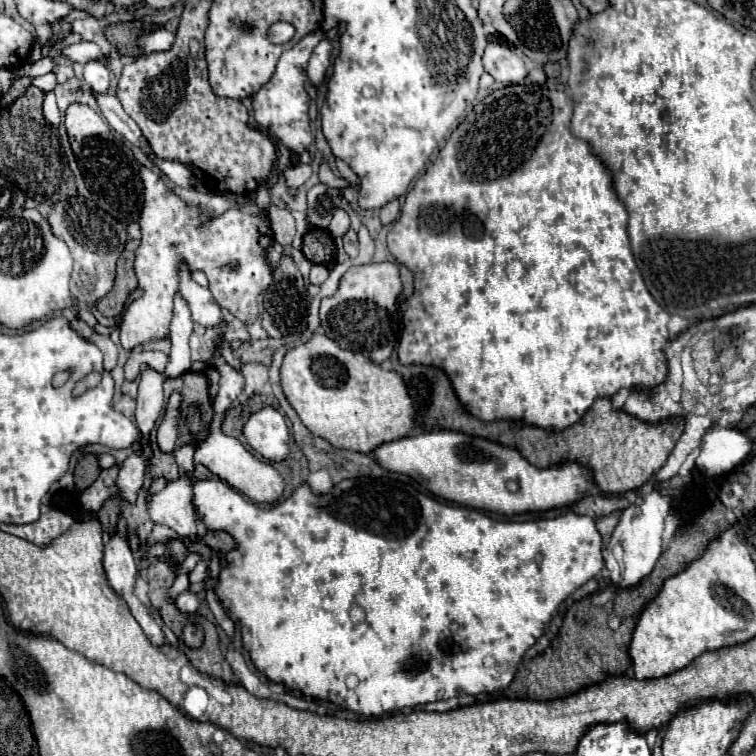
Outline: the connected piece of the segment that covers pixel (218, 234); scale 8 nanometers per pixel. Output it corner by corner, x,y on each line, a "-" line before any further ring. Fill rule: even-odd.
141,166
141,180
145,188
145,204
141,212
141,244
135,252
135,276
139,282
139,288
143,290
143,296
129,304
129,308
123,314
121,320
121,346
127,350
133,350
139,344
161,340
169,336
169,322
173,316
175,288
179,286
179,260
185,260
191,270
203,270
209,278
209,290
219,302
221,308
227,308
235,318
239,318
243,324
253,324
259,316
259,292
267,290
267,286
273,282
273,270
265,262
265,248
271,244
271,228
259,214
245,214
241,210
227,210
221,216
205,218
199,208
193,208
185,204
165,182
159,174
153,170

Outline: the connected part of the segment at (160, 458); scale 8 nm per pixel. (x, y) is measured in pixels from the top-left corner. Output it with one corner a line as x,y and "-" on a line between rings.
151,438
151,448
153,448
153,458
151,458
151,476
163,476
167,482
177,480
179,472
177,472
177,464
175,458
171,454
163,454
155,442
155,438

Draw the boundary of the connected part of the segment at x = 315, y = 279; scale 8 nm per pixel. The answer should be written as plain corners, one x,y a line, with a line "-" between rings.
315,264
315,266
311,266
311,274
309,274
309,282
311,284
323,284
325,282
325,278
327,278
327,266
323,266
323,264

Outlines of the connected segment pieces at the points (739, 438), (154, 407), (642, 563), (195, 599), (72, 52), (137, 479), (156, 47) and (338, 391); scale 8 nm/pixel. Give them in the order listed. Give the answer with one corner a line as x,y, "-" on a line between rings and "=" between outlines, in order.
735,426
711,428
703,438
703,450
697,458
697,468
709,476
729,472
743,462
751,452
751,440
735,430
=
145,368
141,372
139,394
137,394
137,410
135,420
143,434
147,434
159,420
163,408
163,380
165,376
153,368
=
651,490
649,494
637,496
637,500
627,510
623,510
621,520
613,534
613,536
621,536
621,546
623,546
623,572
617,586
621,588
637,586
647,574
653,572
655,562
661,556
661,534
669,510
671,510
671,498
661,496
659,490
=
187,589
178,596
175,604
181,612
194,614
200,605
200,597
198,594
194,594
=
81,42
81,44
73,44
65,48
65,56
69,56
73,62
91,62
91,60
99,60
99,62
107,62
107,58
103,56
101,48
93,42
=
131,454
119,466
117,486
121,490
121,496
129,502
133,502
137,498
137,492
141,490
141,486
145,482
145,464
147,464
147,460
143,454
=
159,28
151,34
145,34
139,38
139,48
143,50
143,54
151,54
151,52
165,52
171,48
175,36
171,32
167,32
165,28
=
313,334
305,344
287,350
279,372
281,372
281,388
283,388
289,404
301,418
301,422
307,426
307,430
311,434
325,438
335,448
369,454
379,444
399,440
413,430
415,406
407,394
407,388
405,388
405,382
401,380
401,376
393,370
373,364
367,356
363,356
359,352
341,350
339,344
333,342
331,338
327,338
325,334

